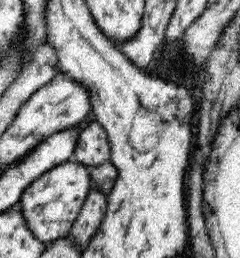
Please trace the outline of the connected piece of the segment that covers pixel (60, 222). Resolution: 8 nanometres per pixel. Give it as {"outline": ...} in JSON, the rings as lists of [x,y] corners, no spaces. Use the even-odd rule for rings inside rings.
{"outline":[[[73,160],[52,168],[36,178],[20,196],[23,217],[38,240],[57,241],[69,236],[73,222],[78,218],[85,199],[92,188],[92,179],[86,165]]]}

